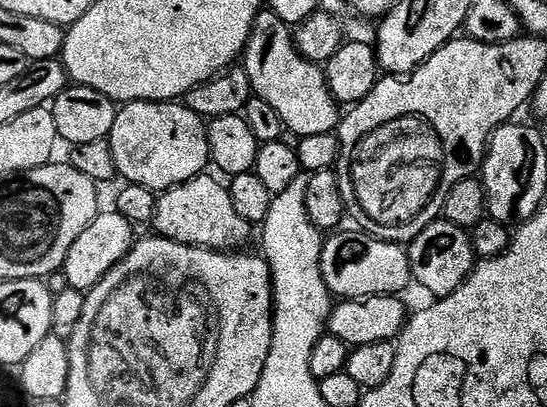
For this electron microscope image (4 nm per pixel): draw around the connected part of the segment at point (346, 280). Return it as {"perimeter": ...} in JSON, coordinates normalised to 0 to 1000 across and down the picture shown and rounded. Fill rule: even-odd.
{"perimeter":[[[614,570],[594,582],[590,595],[592,604],[583,607],[585,666],[601,722],[616,735],[675,732],[700,722],[731,727],[744,703],[755,700],[746,617],[729,595],[707,595],[664,570]]]}

